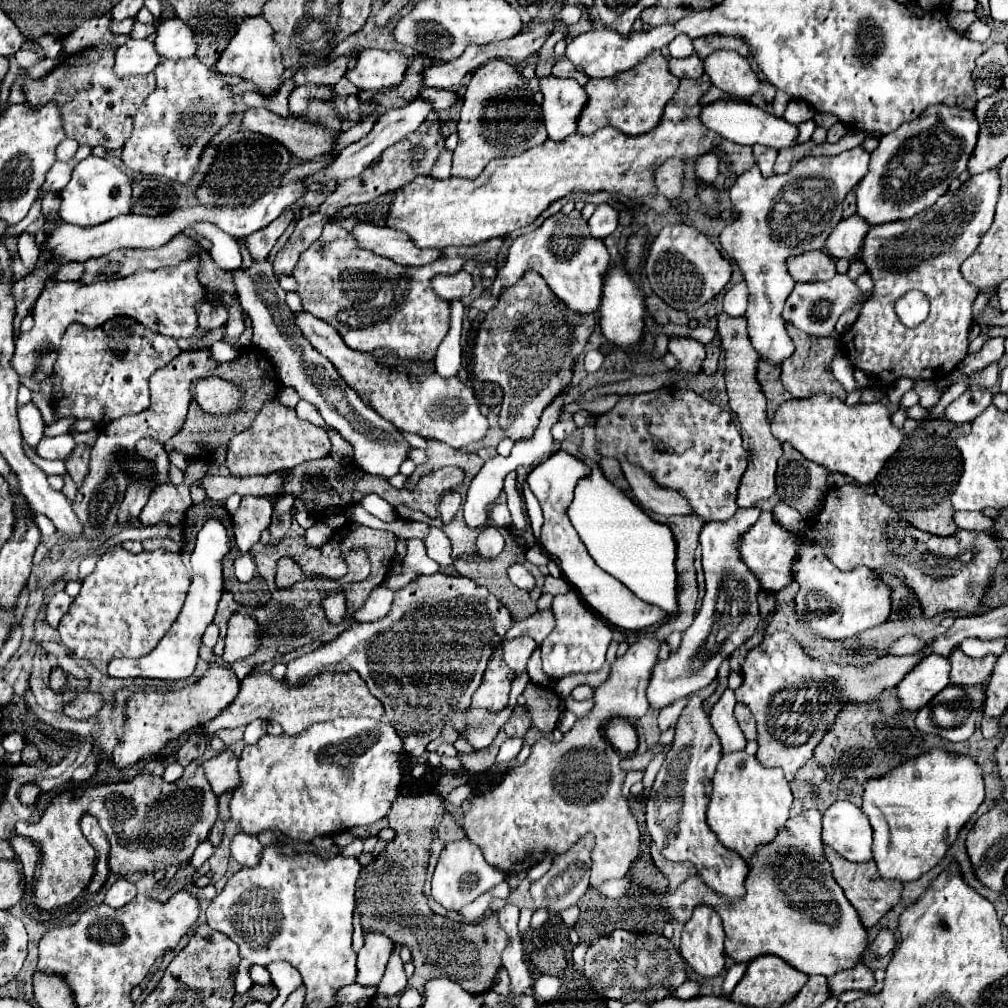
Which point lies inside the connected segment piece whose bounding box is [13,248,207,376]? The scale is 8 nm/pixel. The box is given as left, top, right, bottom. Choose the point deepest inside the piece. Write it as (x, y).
(163, 300)

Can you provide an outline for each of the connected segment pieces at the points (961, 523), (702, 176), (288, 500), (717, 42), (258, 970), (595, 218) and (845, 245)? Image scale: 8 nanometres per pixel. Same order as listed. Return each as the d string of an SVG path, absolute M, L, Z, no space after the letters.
M955 512L955 524L963 530L983 532L993 528L993 520L987 518L983 512Z
M703 154L703 156L695 162L695 168L693 168L697 182L713 184L715 178L717 178L717 174L719 174L717 166L719 166L719 156L717 156L717 154Z
M283 494L275 502L275 512L277 514L285 514L285 512L289 512L293 508L293 504L295 504L295 496L293 494Z
M719 34L701 36L693 40L693 46L695 46L697 56L705 60L715 50L729 50L729 36L719 36Z
M251 966L251 968L249 968L249 976L251 976L251 980L257 982L257 984L271 982L271 976L269 976L267 968L261 968L261 966Z
M609 204L597 206L595 214L593 214L591 220L589 220L591 238L605 240L605 238L617 228L617 220L619 220L619 214L617 214Z
M851 216L851 218L843 218L843 222L839 222L839 226L835 226L835 230L831 232L831 238L827 240L827 252L833 258L859 258L861 248L863 248L863 240L867 236L867 230L871 226L861 218L861 216Z

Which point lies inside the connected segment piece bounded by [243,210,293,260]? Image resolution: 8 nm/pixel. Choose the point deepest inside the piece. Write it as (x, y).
(258, 244)

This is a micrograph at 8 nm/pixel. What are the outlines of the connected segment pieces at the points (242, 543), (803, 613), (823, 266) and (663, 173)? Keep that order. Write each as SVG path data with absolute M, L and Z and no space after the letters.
M243 496L232 515L235 543L241 554L259 541L261 532L271 524L273 504L263 496Z
M823 542L803 546L793 564L793 580L799 584L795 598L799 620L807 622L817 634L835 640L843 640L861 630L883 624L891 616L891 588L867 566L841 572L831 564L823 550Z
M821 250L791 258L791 262L787 262L787 270L793 274L795 282L825 282L837 274L835 260Z
M667 160L663 166L659 166L659 170L655 174L657 188L669 200L679 198L683 180L685 180L685 168L683 168L683 162L677 162L677 160Z

